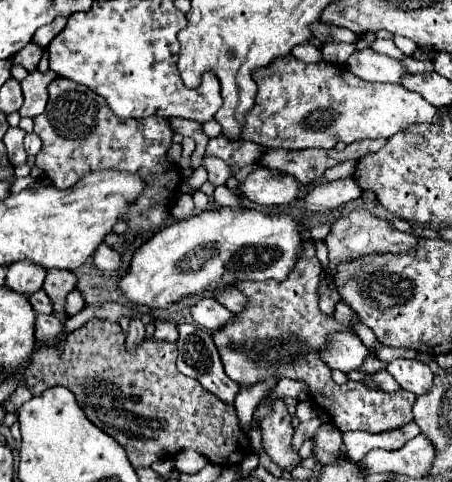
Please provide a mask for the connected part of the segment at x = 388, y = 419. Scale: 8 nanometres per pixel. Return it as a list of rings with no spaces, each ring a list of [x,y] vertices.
[[[303,242],[297,258],[299,260],[295,262],[295,268],[283,282],[241,280],[233,284],[247,296],[247,306],[241,314],[235,314],[231,322],[213,332],[225,374],[241,386],[253,386],[271,376],[303,380],[311,390],[313,402],[331,416],[333,424],[341,432],[365,430],[377,434],[409,424],[413,420],[411,408],[415,404],[415,396],[411,392],[397,390],[389,394],[381,390],[367,390],[361,382],[347,382],[337,386],[331,380],[331,370],[319,362],[315,350],[323,346],[327,334],[335,330],[351,330],[339,324],[335,318],[327,318],[317,306],[321,264],[315,256],[315,242]]]

